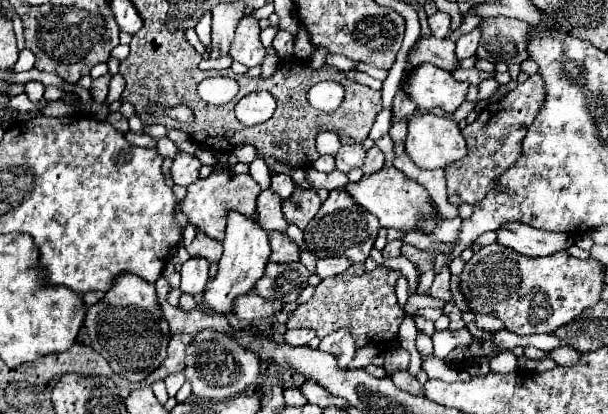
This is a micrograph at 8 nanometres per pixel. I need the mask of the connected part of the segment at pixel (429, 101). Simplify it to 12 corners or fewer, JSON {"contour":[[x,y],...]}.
{"contour":[[438,66],[406,70],[402,90],[420,112],[452,114],[468,84]]}

